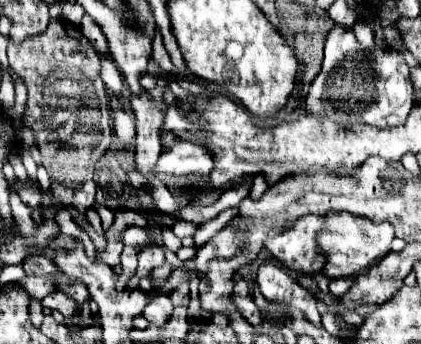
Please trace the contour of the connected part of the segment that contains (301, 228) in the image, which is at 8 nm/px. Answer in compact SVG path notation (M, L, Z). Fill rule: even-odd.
M304 216L284 232L270 236L264 248L280 266L296 274L316 274L324 266L316 244L316 234L324 222L322 216Z

